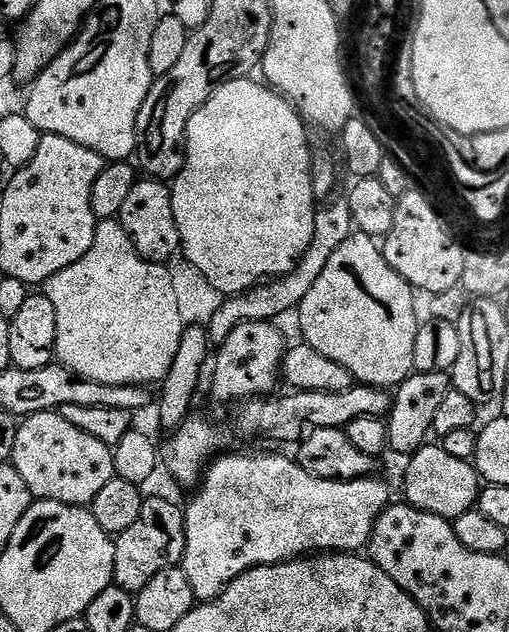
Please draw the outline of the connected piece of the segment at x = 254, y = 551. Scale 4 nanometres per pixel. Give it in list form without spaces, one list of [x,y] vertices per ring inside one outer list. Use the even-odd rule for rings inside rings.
[[[226,453],[215,456],[206,466],[205,474],[197,486],[194,498],[187,505],[184,505],[184,516],[186,519],[186,542],[180,567],[184,575],[188,575],[188,583],[192,583],[192,591],[199,602],[212,601],[220,596],[223,589],[230,582],[235,581],[241,573],[247,573],[255,569],[257,565],[279,565],[282,561],[292,561],[301,558],[303,555],[314,555],[319,551],[333,551],[335,553],[353,554],[355,551],[362,551],[369,546],[370,535],[374,530],[376,519],[382,514],[392,501],[390,489],[382,481],[377,481],[377,476],[358,477],[355,481],[333,481],[332,479],[320,479],[316,475],[308,475],[304,467],[300,467],[297,460],[281,457],[278,453]]]

